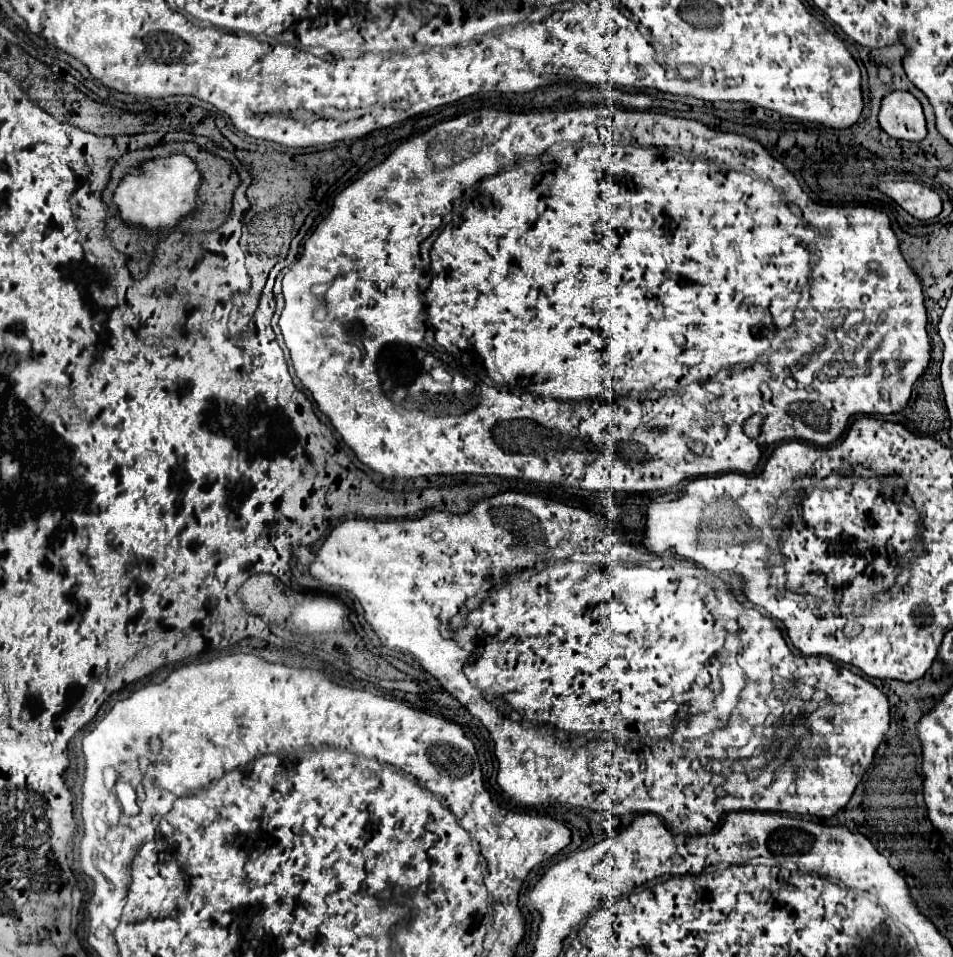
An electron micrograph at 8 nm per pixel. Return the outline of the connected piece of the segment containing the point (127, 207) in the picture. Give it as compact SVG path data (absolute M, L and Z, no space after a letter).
M171 155L169 159L155 159L141 165L139 175L127 175L115 189L115 205L129 225L143 225L149 231L175 227L183 215L195 209L201 173L187 155Z

